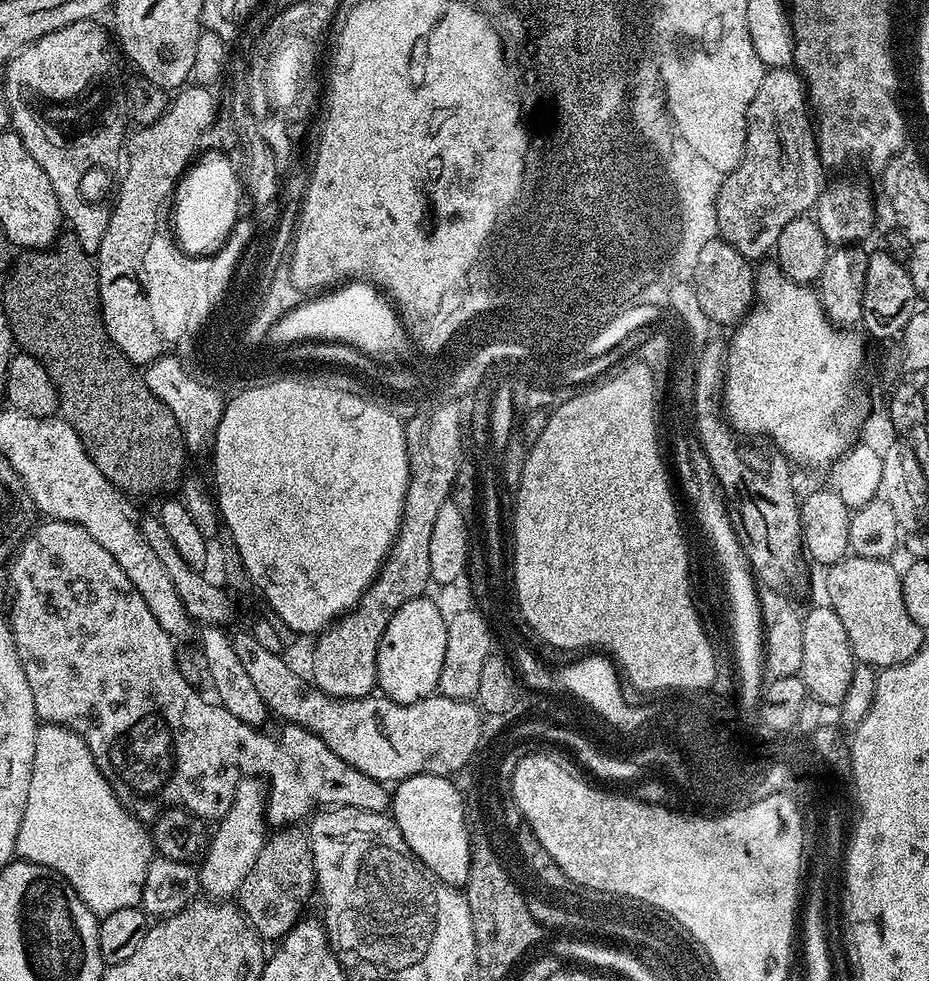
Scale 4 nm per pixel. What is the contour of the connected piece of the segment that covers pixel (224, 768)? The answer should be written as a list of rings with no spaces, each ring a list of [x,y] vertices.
[[[51,518],[45,519],[43,522],[45,524],[37,523],[20,541],[20,546],[16,549],[14,559],[10,564],[12,567],[10,625],[18,658],[21,659],[22,669],[25,671],[30,691],[34,696],[34,710],[43,723],[63,724],[64,727],[73,729],[84,739],[98,770],[102,770],[102,774],[108,779],[108,784],[114,790],[120,803],[137,820],[141,822],[155,820],[162,811],[161,796],[165,800],[163,802],[165,805],[184,808],[205,822],[218,822],[226,814],[226,810],[230,810],[238,782],[242,782],[246,778],[262,778],[266,785],[266,815],[269,825],[276,830],[300,822],[296,820],[302,819],[301,821],[303,821],[317,806],[357,808],[367,812],[387,813],[389,811],[389,789],[383,783],[362,774],[362,771],[356,770],[354,766],[348,765],[337,754],[334,754],[333,750],[330,750],[322,738],[310,730],[301,728],[296,724],[285,723],[282,727],[284,729],[277,736],[271,736],[270,733],[264,732],[268,730],[251,728],[246,722],[242,722],[242,718],[234,718],[234,714],[230,714],[230,710],[220,707],[219,703],[213,702],[211,699],[209,699],[210,701],[203,700],[192,689],[191,682],[180,673],[180,668],[176,665],[177,645],[172,637],[166,634],[166,630],[162,630],[162,626],[158,626],[158,618],[154,618],[154,614],[150,614],[150,606],[146,606],[146,602],[142,602],[142,594],[138,594],[138,590],[134,590],[130,578],[126,578],[126,574],[122,574],[122,566],[118,566],[118,562],[114,562],[114,558],[110,558],[108,551],[98,542],[94,542],[94,538],[90,538],[90,534],[82,526]]]

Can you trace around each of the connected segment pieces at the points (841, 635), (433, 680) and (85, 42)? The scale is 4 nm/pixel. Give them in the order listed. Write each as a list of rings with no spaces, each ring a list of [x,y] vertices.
[[[830,606],[812,608],[803,613],[802,622],[802,666],[798,675],[804,680],[804,685],[811,699],[821,706],[838,706],[842,698],[846,698],[846,689],[850,687],[850,678],[858,663],[856,656],[850,650],[850,638],[846,638],[846,629],[834,614]]]
[[[427,595],[419,596],[414,598],[410,602],[406,602],[400,609],[394,614],[394,618],[390,618],[390,626],[386,626],[386,632],[382,634],[382,642],[378,642],[378,662],[376,663],[376,683],[379,691],[383,695],[396,703],[412,704],[419,700],[426,699],[428,696],[433,695],[439,689],[440,686],[440,671],[442,670],[442,658],[446,658],[446,626],[448,621],[445,613],[440,613],[440,608],[435,604],[434,601],[428,600]]]
[[[90,19],[62,26],[62,30],[54,30],[26,46],[2,68],[2,94],[8,100],[11,127],[20,135],[20,141],[26,146],[34,162],[38,162],[38,166],[46,170],[46,178],[50,178],[50,186],[54,186],[54,194],[60,203],[61,217],[66,221],[67,227],[68,224],[72,227],[69,228],[71,235],[75,236],[82,250],[89,254],[99,252],[102,246],[106,226],[112,217],[114,185],[122,168],[122,153],[126,148],[121,57],[109,29],[107,32],[102,25],[96,23],[100,22]]]

